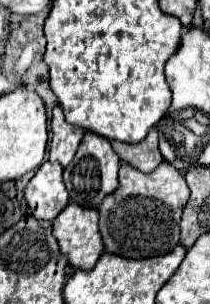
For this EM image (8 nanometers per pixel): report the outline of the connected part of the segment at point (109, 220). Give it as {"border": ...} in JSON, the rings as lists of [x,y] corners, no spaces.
{"border":[[[162,162],[154,172],[140,174],[130,164],[120,166],[120,186],[100,204],[100,234],[110,254],[124,258],[152,258],[178,246],[180,216],[188,202],[188,186],[180,172]]]}

